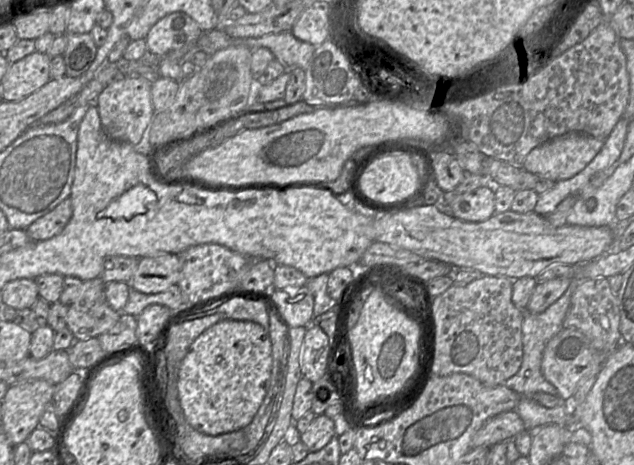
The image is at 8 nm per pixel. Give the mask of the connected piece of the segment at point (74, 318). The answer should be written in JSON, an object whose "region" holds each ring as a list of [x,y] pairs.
{"region":[[[64,277],[64,289],[60,302],[66,308],[67,327],[73,333],[75,340],[88,340],[99,337],[119,320],[122,312],[113,310],[108,304],[105,296],[105,284],[101,277],[91,280]]]}

